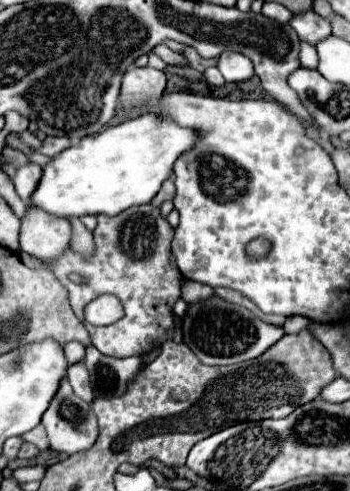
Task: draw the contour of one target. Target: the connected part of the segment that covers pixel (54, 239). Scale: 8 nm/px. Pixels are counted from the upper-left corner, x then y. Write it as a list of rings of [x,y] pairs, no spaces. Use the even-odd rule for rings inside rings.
[[[30,209],[22,219],[20,247],[24,253],[56,261],[66,253],[72,241],[72,225],[66,219],[50,217],[40,209]]]

